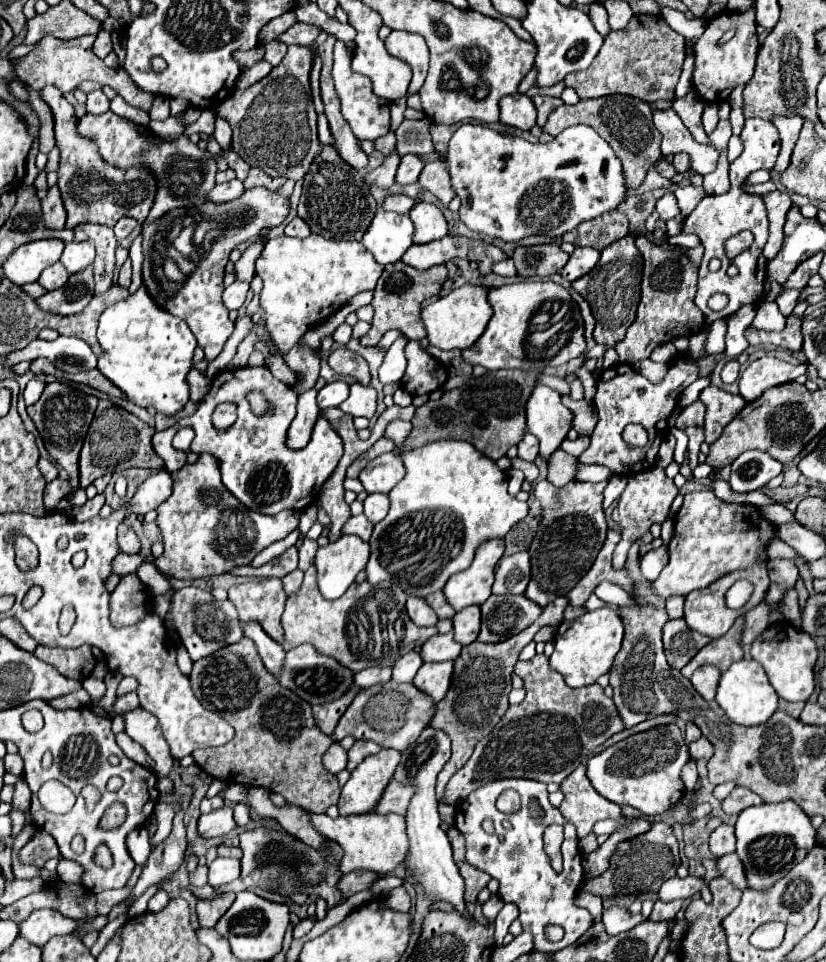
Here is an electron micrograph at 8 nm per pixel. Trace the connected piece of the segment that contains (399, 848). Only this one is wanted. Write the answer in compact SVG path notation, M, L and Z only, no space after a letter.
M394 813L390 815L350 815L330 819L328 815L318 815L318 831L324 833L328 839L336 841L344 849L344 857L338 865L342 875L348 875L356 869L370 869L376 873L390 873L394 871L408 855L408 835L406 835L406 821Z

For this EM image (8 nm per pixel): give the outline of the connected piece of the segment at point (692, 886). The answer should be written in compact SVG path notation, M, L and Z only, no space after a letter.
M688 875L684 879L680 877L672 877L672 879L666 879L658 891L660 899L662 901L674 901L674 899L688 899L692 897L694 893L702 893L702 899L707 900L709 903L712 900L712 894L708 889L704 879L702 877L694 877L694 875Z

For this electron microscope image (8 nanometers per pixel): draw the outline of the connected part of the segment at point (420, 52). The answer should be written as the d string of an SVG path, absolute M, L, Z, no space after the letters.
M392 31L384 43L390 55L406 61L412 67L414 77L408 87L408 95L418 93L420 87L424 85L426 69L428 69L428 47L426 47L424 37L414 35L414 33L410 35L406 31Z

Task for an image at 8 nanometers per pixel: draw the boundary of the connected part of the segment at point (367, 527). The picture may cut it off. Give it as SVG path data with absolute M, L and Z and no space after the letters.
M358 515L358 517L350 517L348 519L348 523L344 525L342 533L354 533L354 535L362 537L364 541L370 541L372 529L374 529L374 523L368 521L364 515Z

